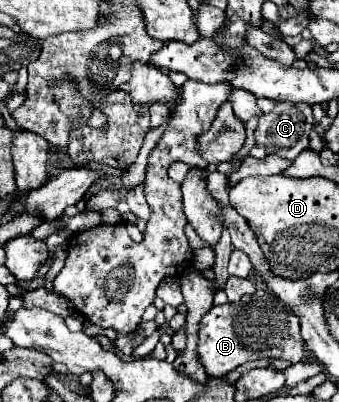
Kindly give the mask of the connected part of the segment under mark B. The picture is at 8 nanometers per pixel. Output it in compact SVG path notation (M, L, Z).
M266 288L246 296L240 304L212 306L200 322L198 358L212 378L222 378L234 368L260 358L282 358L296 364L304 358L304 340L300 336L298 318Z

